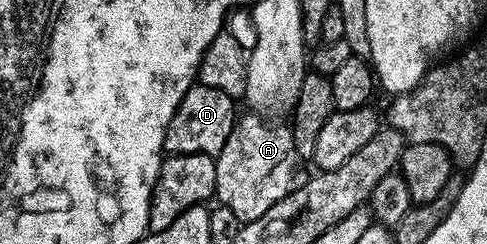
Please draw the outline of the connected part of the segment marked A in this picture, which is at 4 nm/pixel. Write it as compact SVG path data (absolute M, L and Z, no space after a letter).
M249 113L234 122L231 137L227 137L227 145L215 156L217 160L217 194L216 202L222 207L231 209L242 224L255 221L275 205L275 201L283 201L295 189L299 189L306 181L306 160L299 157L299 149L295 149L295 137L292 126L281 123L268 123L257 113Z

